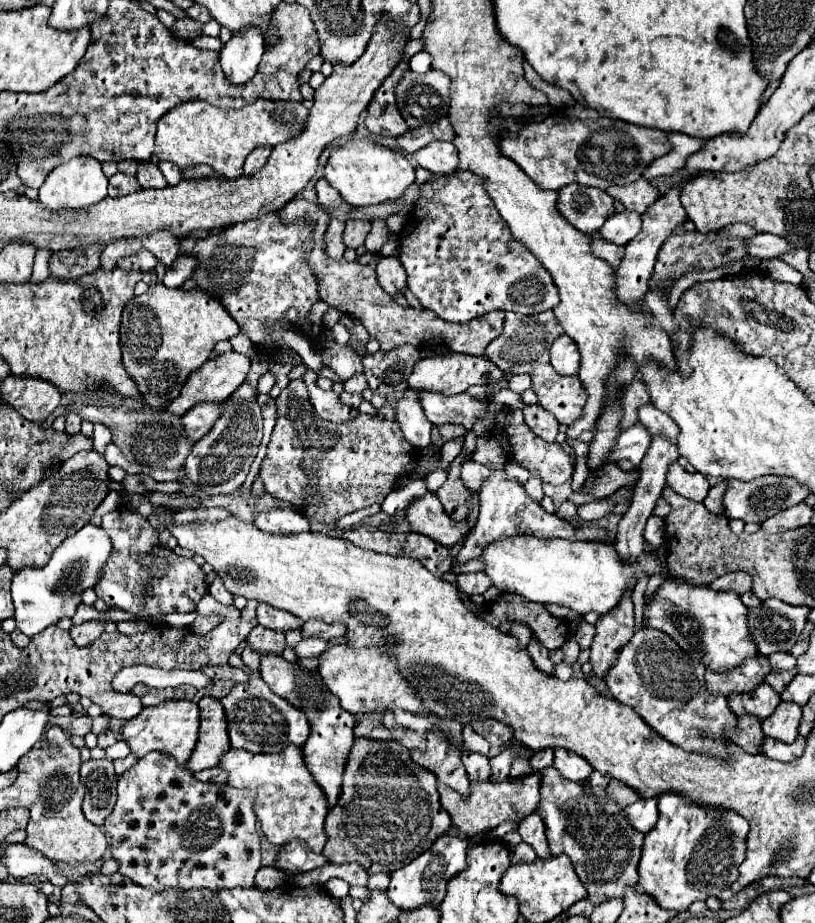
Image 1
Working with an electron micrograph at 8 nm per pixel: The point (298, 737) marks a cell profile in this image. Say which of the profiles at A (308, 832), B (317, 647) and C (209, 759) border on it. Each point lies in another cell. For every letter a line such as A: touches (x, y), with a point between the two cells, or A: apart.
A: touches (266, 752)
B: apart
C: touches (225, 722)

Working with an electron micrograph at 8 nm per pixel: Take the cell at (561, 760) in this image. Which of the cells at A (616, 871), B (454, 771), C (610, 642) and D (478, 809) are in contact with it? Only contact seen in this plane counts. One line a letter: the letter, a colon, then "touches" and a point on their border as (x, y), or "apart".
A: touches (568, 778)
B: apart
C: apart
D: apart

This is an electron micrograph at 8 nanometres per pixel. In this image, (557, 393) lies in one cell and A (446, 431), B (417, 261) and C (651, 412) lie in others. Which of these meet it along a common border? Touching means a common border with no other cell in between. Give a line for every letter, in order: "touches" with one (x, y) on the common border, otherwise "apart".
A: apart
B: touches (527, 314)
C: apart

